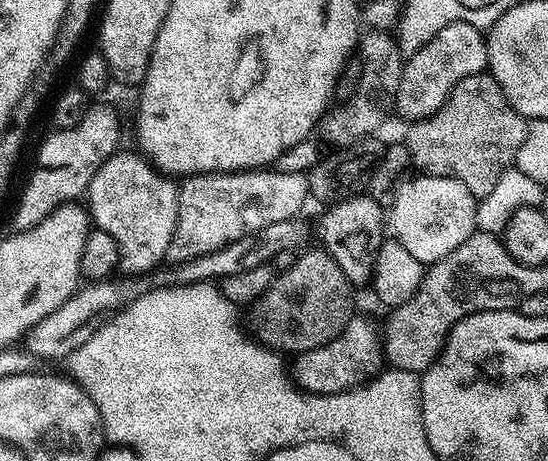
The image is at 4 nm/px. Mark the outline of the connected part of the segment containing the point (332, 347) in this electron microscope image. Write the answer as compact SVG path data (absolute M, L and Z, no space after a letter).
M354 315L331 343L296 354L291 365L291 376L307 393L343 393L346 389L356 389L358 385L372 382L383 366L383 337L377 329L361 315Z

